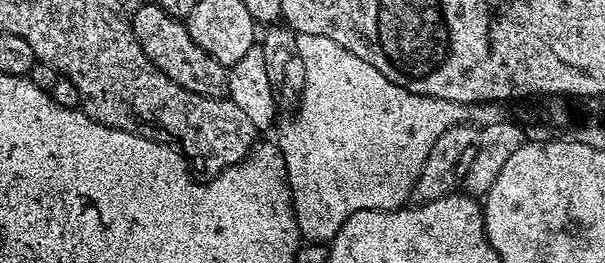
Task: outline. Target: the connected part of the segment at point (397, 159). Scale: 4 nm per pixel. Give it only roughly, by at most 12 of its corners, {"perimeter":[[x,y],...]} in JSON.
{"perimeter":[[324,35],[277,146],[299,233],[412,198],[437,137],[504,102],[409,93]]}

